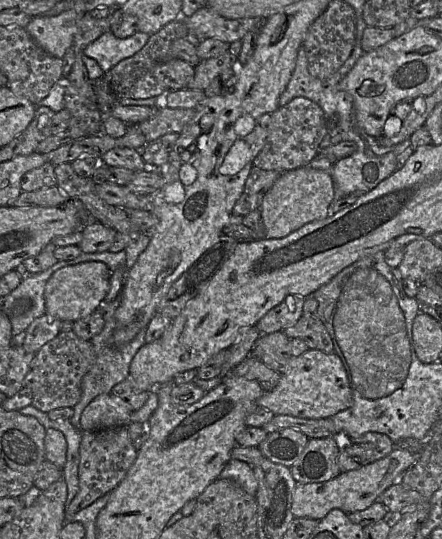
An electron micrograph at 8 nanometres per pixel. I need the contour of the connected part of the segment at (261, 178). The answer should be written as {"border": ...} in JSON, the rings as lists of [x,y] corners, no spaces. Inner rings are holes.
{"border":[[[252,168],[244,190],[233,206],[232,213],[245,216],[250,212],[260,209],[265,194],[274,185],[282,172]]]}

